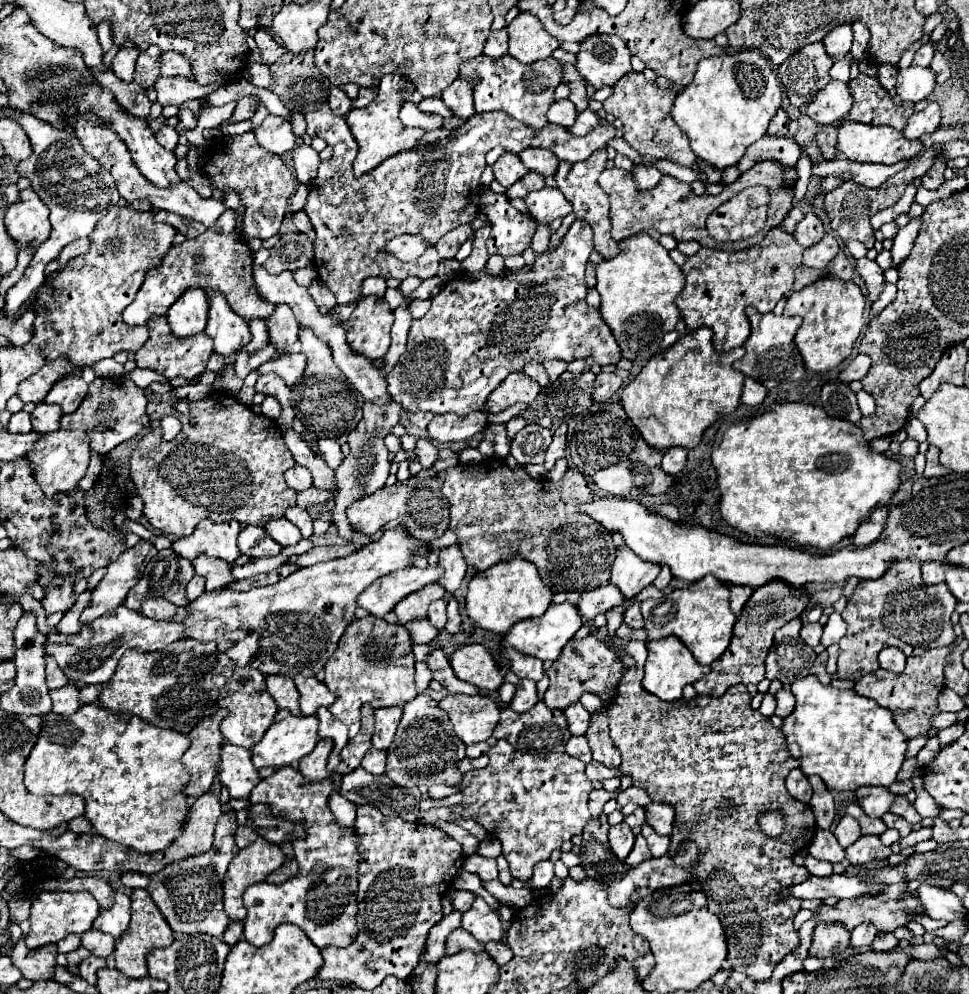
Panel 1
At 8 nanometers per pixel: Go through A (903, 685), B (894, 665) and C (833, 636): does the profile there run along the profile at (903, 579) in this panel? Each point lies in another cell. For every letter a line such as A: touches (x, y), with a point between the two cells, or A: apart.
A: touches (930, 648)
B: touches (889, 646)
C: touches (845, 627)

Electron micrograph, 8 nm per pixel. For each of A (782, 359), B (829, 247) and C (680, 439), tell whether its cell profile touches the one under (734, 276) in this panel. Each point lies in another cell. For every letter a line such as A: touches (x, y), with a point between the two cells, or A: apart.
A: touches (748, 319)
B: touches (801, 256)
C: touches (711, 340)

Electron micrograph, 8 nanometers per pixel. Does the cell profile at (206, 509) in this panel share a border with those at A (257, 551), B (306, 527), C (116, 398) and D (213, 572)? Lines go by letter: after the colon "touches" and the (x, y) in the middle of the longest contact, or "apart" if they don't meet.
A: touches (253, 524)
B: touches (288, 508)
C: touches (146, 411)
D: apart

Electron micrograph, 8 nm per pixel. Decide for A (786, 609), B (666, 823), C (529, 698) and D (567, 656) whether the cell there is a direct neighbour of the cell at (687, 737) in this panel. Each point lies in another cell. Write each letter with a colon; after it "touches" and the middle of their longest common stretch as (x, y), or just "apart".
A: touches (724, 693)
B: touches (673, 813)
C: apart
D: touches (617, 687)

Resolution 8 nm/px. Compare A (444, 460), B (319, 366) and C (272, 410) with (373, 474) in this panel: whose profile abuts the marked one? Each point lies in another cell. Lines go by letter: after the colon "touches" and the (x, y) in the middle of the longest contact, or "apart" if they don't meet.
A: apart
B: touches (360, 420)
C: apart

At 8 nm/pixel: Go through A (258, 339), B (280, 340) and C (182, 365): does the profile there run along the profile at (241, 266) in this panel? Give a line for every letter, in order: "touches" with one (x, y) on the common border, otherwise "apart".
A: touches (257, 318)
B: touches (271, 312)
C: touches (154, 315)

